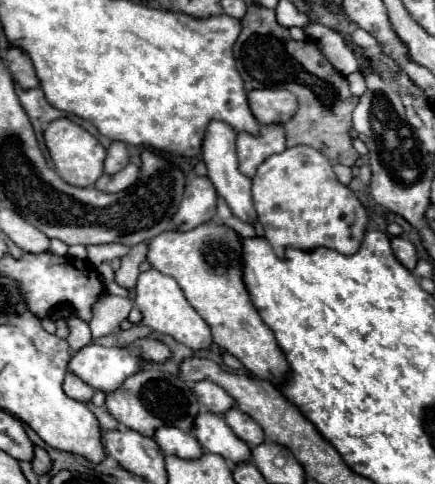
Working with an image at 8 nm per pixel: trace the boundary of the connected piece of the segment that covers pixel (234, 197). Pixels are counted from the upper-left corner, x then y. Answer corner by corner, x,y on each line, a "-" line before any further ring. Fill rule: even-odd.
210,121
206,127
206,135
204,135
204,143
202,143
202,161
208,167
208,177
212,179
216,193
220,197
226,199
228,207
232,209
232,213
246,221
252,223
256,219
256,211
254,211
254,203
252,203
252,195
250,195
250,177
242,175
238,169
238,157
236,157
236,131
224,123
224,121

